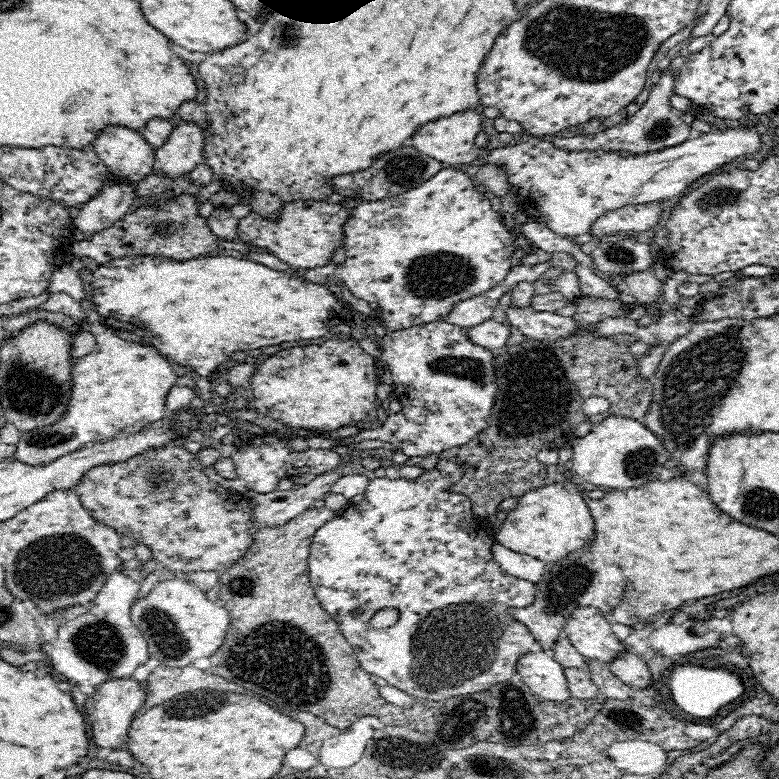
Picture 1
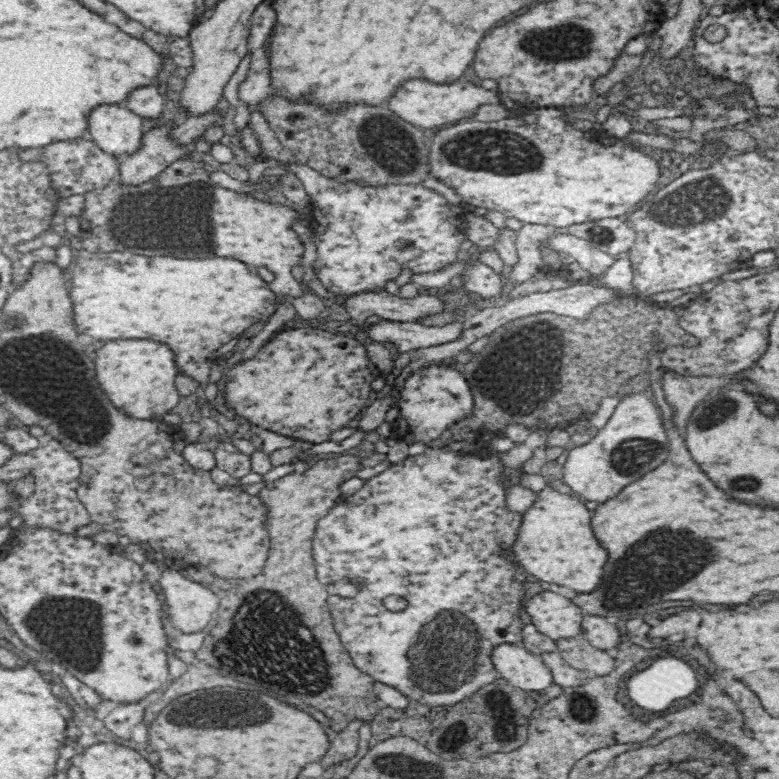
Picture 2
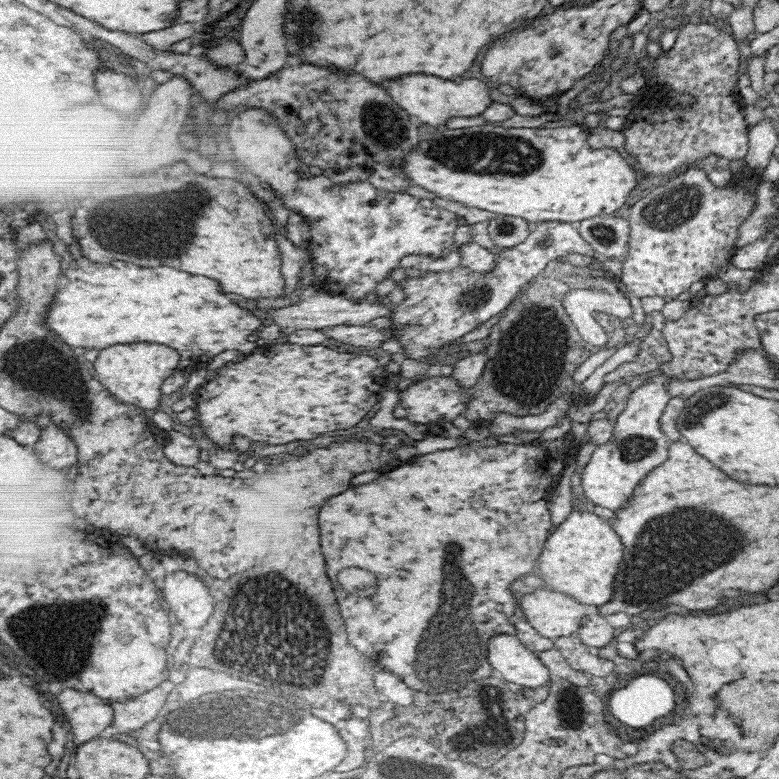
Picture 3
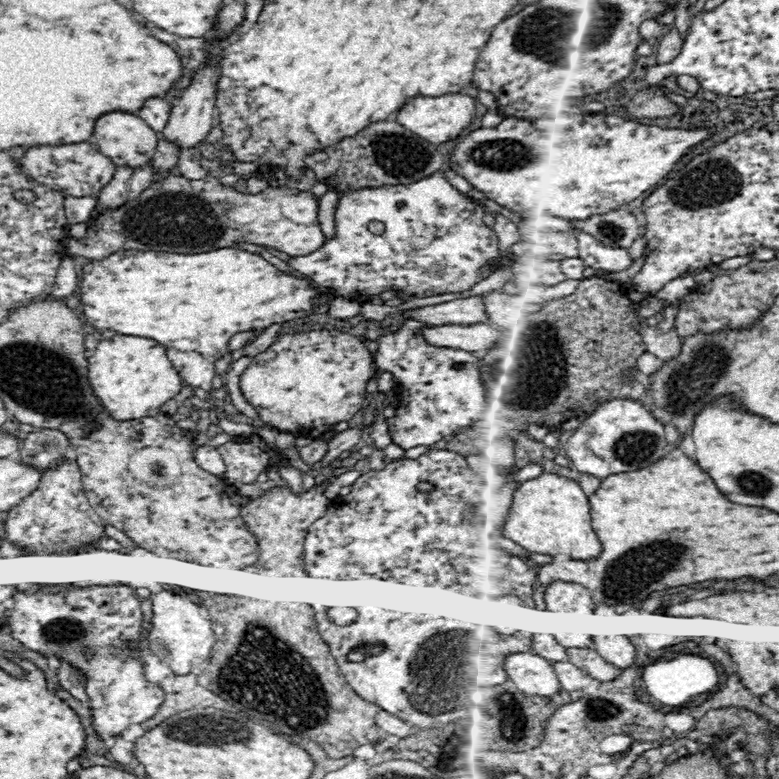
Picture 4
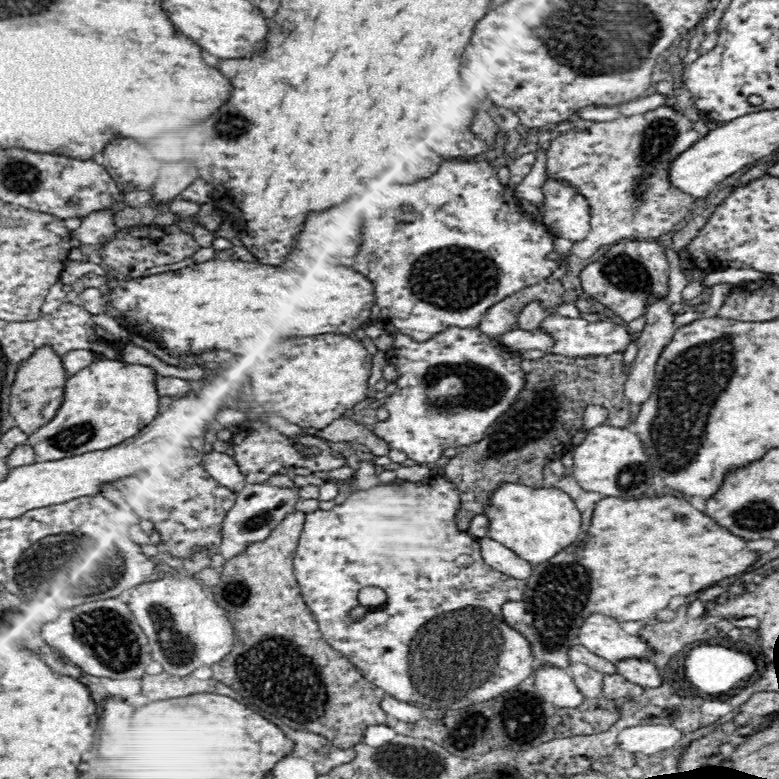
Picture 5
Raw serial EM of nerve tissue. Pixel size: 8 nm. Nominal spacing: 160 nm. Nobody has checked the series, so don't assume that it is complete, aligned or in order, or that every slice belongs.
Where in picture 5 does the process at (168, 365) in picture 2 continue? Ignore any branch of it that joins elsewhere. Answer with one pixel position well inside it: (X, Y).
(110, 401)

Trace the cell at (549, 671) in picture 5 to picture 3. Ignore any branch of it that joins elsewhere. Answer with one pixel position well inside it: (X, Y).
(515, 663)

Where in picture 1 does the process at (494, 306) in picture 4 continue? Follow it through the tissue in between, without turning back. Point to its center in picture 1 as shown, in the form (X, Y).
(536, 324)

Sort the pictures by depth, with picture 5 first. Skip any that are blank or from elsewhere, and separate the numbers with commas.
5, 1, 4, 2, 3

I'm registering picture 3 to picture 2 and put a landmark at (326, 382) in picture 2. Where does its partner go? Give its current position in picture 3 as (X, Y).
(328, 389)

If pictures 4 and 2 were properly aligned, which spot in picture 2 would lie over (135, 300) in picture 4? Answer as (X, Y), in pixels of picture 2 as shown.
(135, 302)

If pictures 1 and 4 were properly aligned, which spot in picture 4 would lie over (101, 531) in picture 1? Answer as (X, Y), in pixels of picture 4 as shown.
(106, 521)

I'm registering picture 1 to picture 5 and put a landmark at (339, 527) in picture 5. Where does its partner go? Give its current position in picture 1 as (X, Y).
(351, 529)

